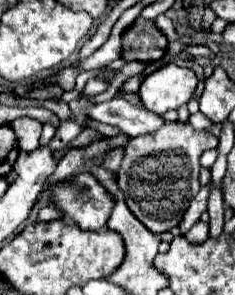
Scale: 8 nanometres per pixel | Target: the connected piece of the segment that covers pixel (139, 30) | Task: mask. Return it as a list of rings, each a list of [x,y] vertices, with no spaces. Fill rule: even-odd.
[[[138,17],[134,24],[122,34],[122,58],[154,62],[166,54],[168,40],[156,28],[154,20]]]

